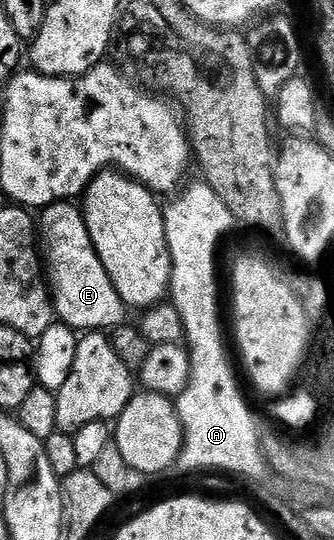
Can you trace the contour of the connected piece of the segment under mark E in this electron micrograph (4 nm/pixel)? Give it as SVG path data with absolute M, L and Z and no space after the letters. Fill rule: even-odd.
M75 203L51 204L49 208L39 213L38 244L42 249L43 259L46 261L46 279L52 293L52 307L56 309L57 317L63 323L73 330L111 330L125 323L125 302L118 294L118 290L114 290L114 282L110 282L106 274L106 266L102 266L98 258L94 250L94 242L90 242L84 213Z

